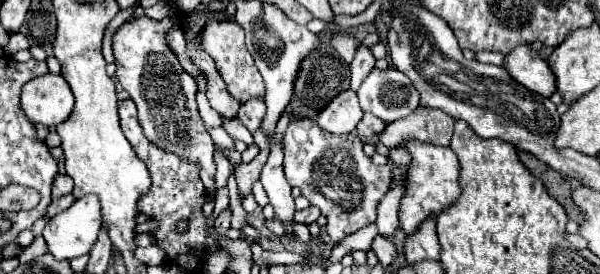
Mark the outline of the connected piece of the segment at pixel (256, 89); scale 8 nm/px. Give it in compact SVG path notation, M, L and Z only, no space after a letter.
M211 20L211 24L205 24L201 46L207 54L213 56L217 64L217 72L227 84L227 92L239 102L245 104L251 98L259 98L265 94L265 84L261 74L257 72L257 66L253 66L253 58L247 52L245 46L245 32L235 20Z

